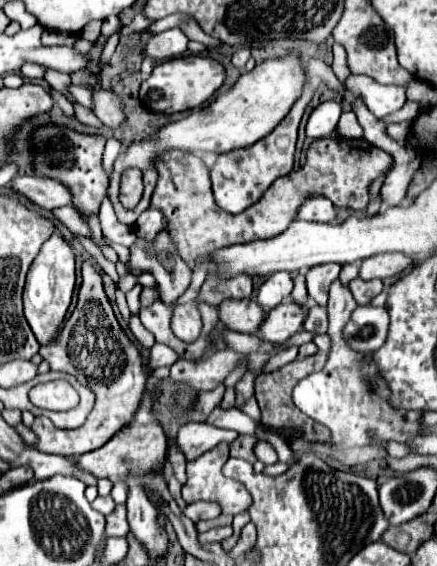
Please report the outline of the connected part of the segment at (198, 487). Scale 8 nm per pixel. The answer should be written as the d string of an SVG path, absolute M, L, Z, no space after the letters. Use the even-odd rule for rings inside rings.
M221 443L213 451L203 453L199 459L195 459L195 461L191 461L187 465L187 483L181 489L181 497L185 499L185 503L211 501L211 503L217 503L221 507L223 515L239 515L239 513L243 513L243 511L249 509L249 505L251 505L249 491L239 481L227 479L221 473L221 467L225 465L227 459L229 459L229 445Z

